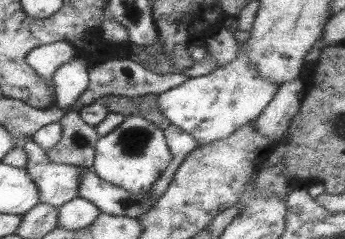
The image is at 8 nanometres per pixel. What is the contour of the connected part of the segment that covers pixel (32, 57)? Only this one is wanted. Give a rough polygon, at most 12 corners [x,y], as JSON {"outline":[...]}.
{"outline":[[64,41],[33,47],[25,62],[52,87],[57,67],[75,56]]}

